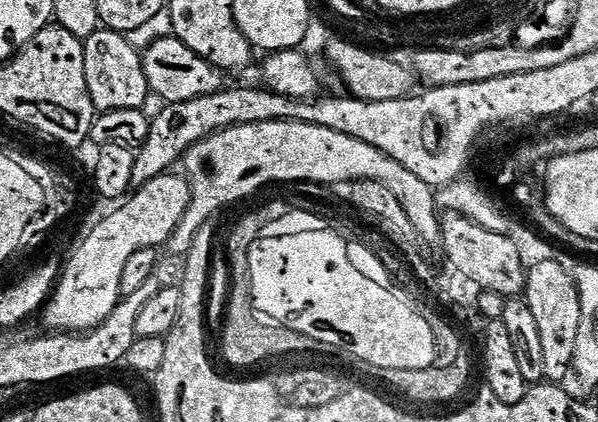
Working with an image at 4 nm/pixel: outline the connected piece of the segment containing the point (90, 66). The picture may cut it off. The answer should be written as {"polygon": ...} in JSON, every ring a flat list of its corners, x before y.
{"polygon":[[100,27,88,40,83,41,85,54,85,86,89,86,91,101,99,112,142,108,149,94,143,58,140,49,124,33]]}

